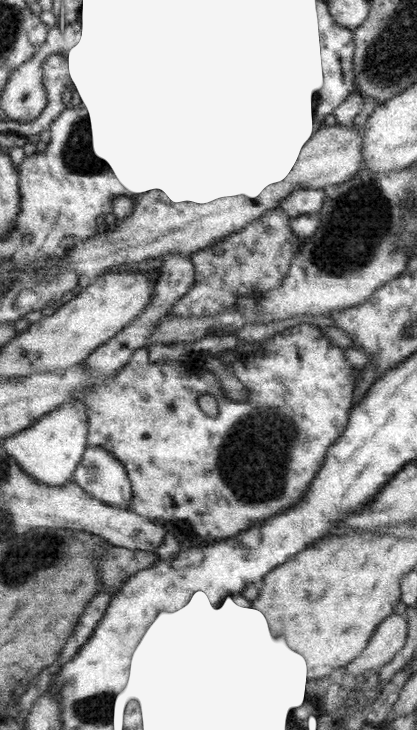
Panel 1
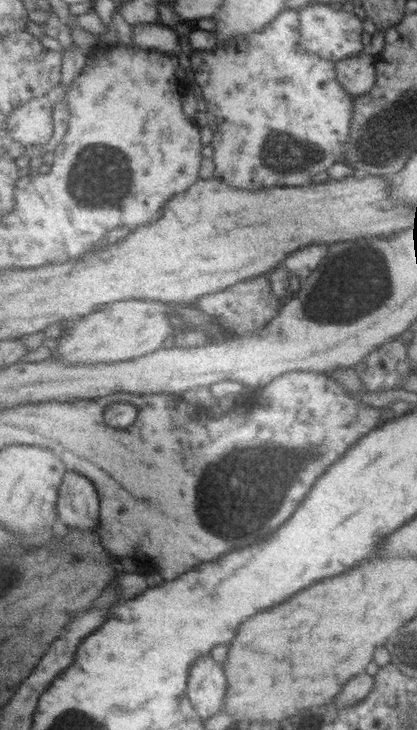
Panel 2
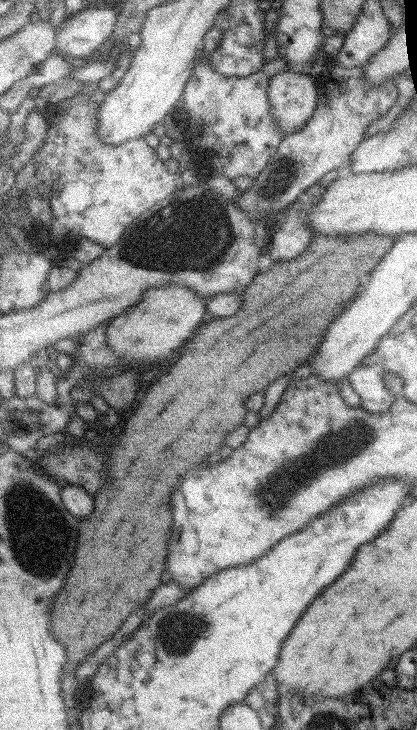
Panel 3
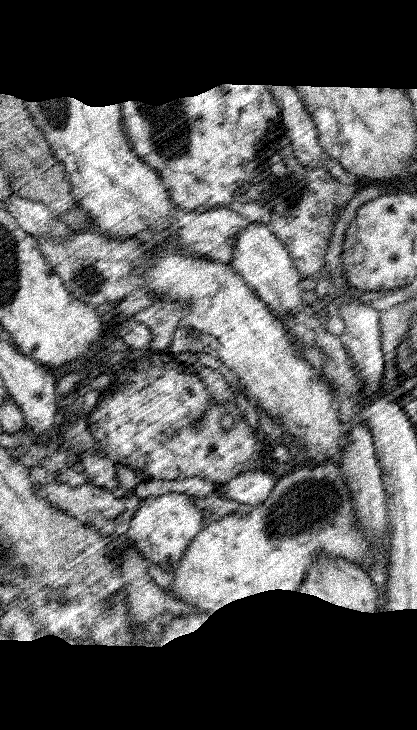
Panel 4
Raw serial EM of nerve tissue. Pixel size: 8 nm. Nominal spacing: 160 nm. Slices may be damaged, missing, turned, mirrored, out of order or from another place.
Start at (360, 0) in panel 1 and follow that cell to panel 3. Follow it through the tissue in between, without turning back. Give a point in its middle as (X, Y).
(295, 97)

